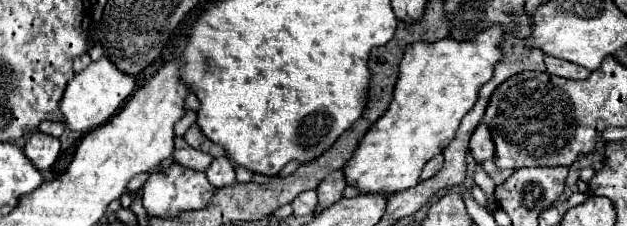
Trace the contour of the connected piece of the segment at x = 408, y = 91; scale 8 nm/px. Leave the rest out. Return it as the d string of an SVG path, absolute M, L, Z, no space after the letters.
M493 25L491 29L483 31L475 43L459 43L447 37L443 41L437 41L435 45L413 45L411 49L407 49L403 61L399 63L399 77L389 109L379 117L379 121L369 129L369 133L365 133L363 141L359 141L355 153L351 155L351 161L343 167L347 185L357 187L359 193L379 193L385 197L415 187L419 183L423 165L451 143L463 115L467 115L475 105L481 85L491 79L493 67L501 57L497 47L501 37L503 31L499 29L499 25Z

